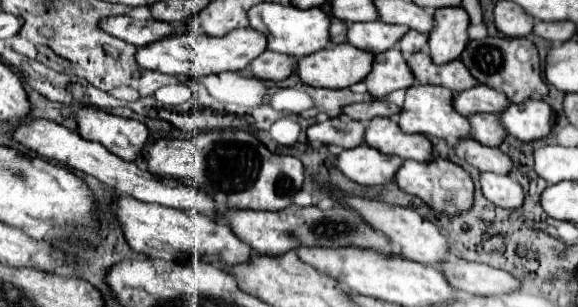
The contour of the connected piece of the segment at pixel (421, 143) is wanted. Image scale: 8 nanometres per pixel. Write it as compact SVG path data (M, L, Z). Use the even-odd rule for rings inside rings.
M374 117L366 127L366 145L402 159L430 161L432 145L424 135L410 135L398 129L398 123L390 117Z

